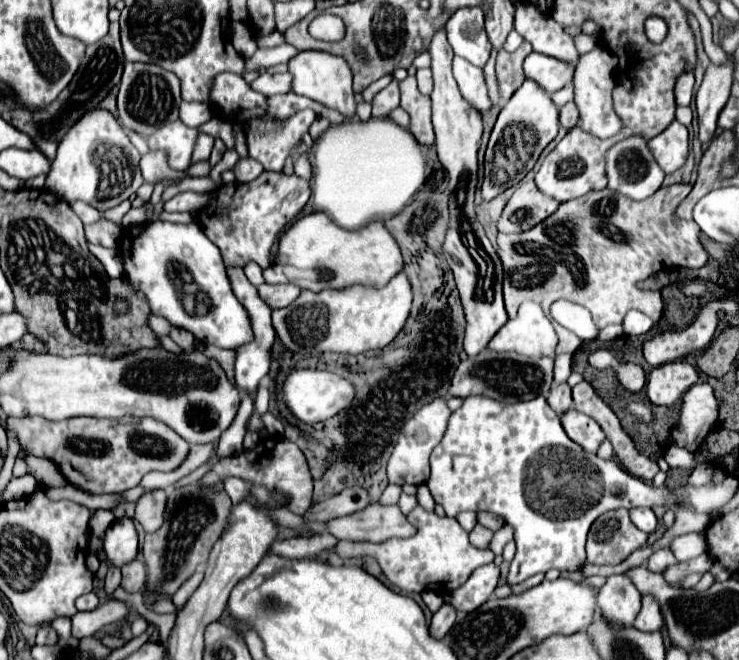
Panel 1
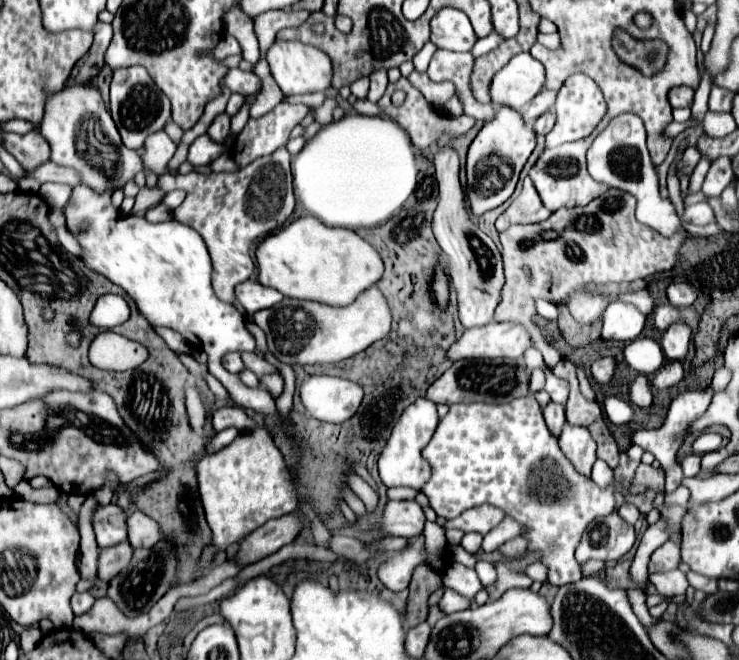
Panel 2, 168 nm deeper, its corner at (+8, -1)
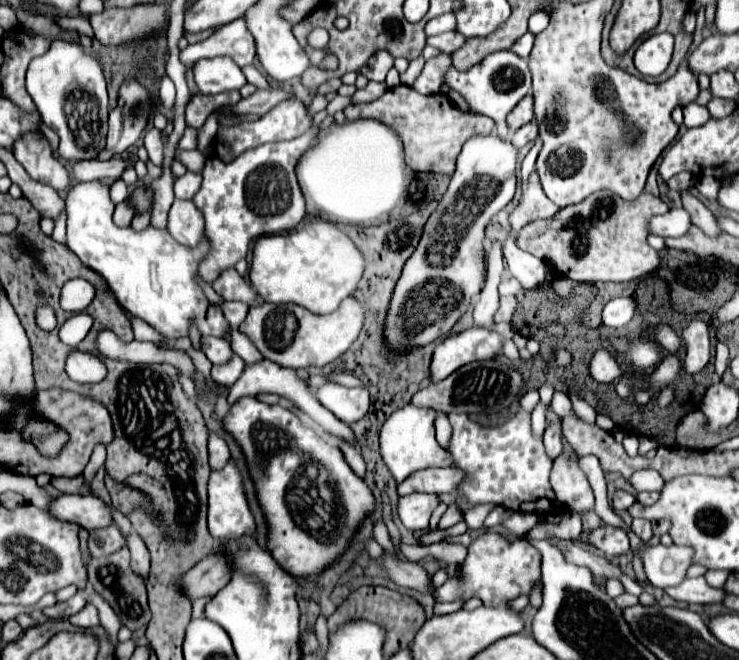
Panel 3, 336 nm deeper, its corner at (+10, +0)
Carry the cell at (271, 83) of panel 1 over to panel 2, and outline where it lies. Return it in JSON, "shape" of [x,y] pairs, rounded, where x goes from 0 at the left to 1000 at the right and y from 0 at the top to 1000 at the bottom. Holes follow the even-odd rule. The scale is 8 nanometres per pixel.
{"shape":[[[310,105],[299,126],[313,138],[313,141],[326,141],[326,144],[340,144],[350,132],[350,117],[340,108],[326,108],[326,105]]]}

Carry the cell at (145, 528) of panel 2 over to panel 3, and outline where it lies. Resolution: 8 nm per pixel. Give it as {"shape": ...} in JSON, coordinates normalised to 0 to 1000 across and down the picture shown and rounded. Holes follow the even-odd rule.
{"shape":[[[185,806],[172,809],[172,830],[177,833],[180,864],[188,873],[196,873],[199,876],[199,870],[202,870],[202,833],[199,833],[196,821],[191,818],[191,812]]]}

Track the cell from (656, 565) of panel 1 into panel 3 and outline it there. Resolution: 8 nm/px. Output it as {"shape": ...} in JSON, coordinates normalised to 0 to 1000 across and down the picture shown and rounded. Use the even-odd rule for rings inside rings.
{"shape":[[[951,873],[927,879],[911,891],[900,891],[900,897],[916,912],[930,912],[930,915],[965,915],[978,909],[978,894],[962,891]]]}

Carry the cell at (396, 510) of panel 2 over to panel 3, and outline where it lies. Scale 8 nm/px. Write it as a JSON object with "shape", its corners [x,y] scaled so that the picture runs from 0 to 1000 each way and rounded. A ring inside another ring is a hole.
{"shape":[[[553,748],[540,755],[540,785],[551,803],[575,803],[581,800],[581,782],[594,764],[591,752],[581,748]]]}

